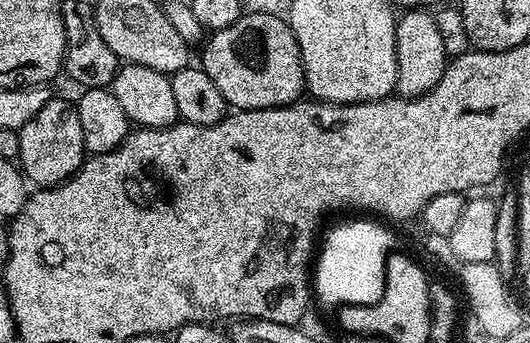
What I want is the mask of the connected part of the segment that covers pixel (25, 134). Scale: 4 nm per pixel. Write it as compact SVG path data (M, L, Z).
M49 98L42 109L20 130L20 157L18 166L29 184L37 188L54 187L70 178L84 163L86 152L82 141L82 125L71 102Z

